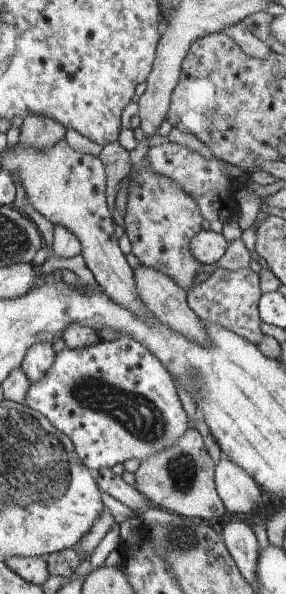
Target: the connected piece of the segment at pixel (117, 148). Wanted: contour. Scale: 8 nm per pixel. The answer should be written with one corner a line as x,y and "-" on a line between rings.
118,141
111,142
104,147
99,157
105,163
107,171
107,203
113,209
119,183
131,175
130,151
123,148

